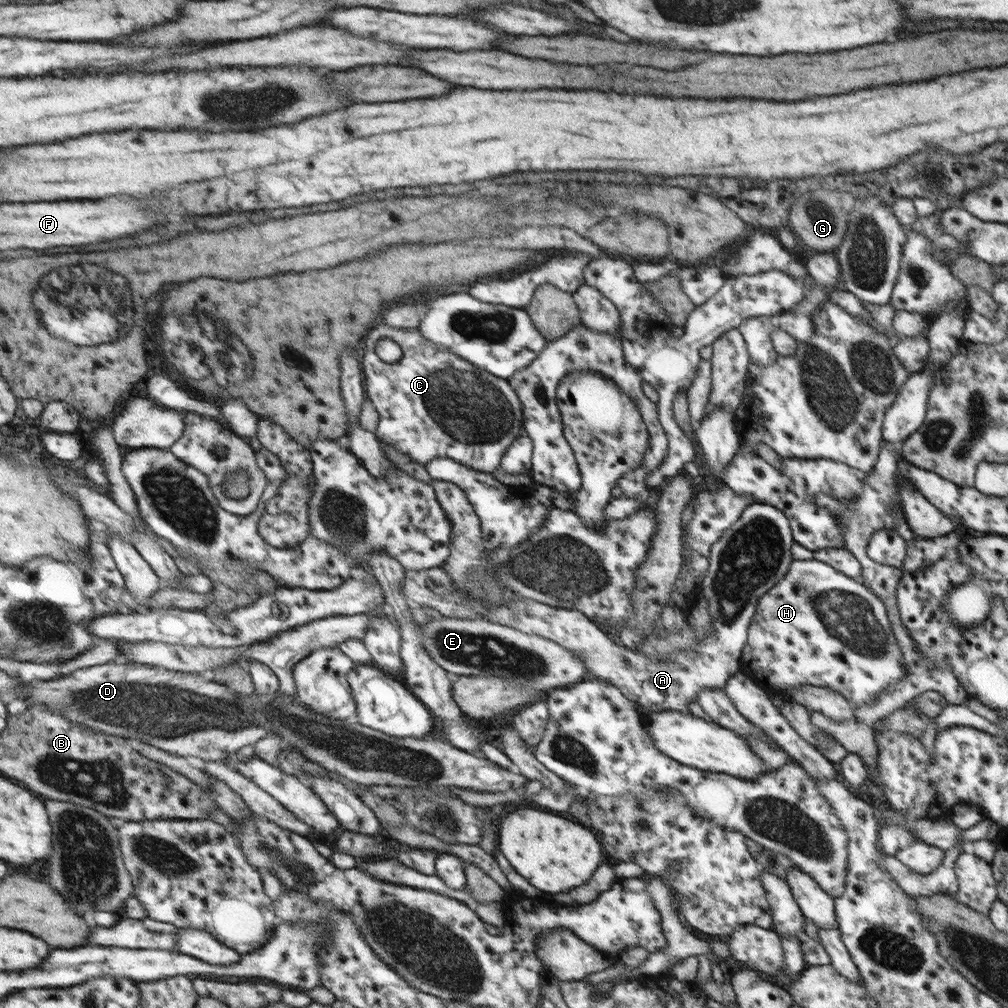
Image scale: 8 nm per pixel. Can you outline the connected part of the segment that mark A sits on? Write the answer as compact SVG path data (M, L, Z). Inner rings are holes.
M751 503L743 509L739 518L729 528L726 528L711 546L707 556L708 567L699 584L699 592L707 600L709 607L709 616L711 616L711 624L713 625L711 636L713 637L700 636L700 642L694 648L688 648L686 652L674 652L672 656L660 656L656 660L651 660L638 651L616 645L603 634L594 621L575 609L555 608L548 604L531 599L521 599L520 597L515 597L512 602L505 602L505 608L503 608L503 604L488 606L488 604L470 600L464 592L454 588L441 566L425 570L411 569L406 571L405 578L402 580L402 593L412 605L421 607L427 605L429 608L438 610L438 614L443 617L487 619L527 634L544 636L560 647L575 653L584 662L589 677L614 685L627 698L632 698L639 706L643 706L648 713L651 711L671 712L676 710L685 714L689 712L687 704L696 701L698 692L703 691L703 689L723 688L727 680L738 672L741 649L746 643L747 627L755 612L755 605L759 597L773 587L775 583L778 583L788 571L787 568L790 568L789 562L792 560L789 556L789 548L791 548L793 540L791 540L789 525L787 517L773 505Z

